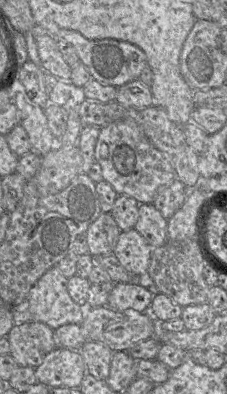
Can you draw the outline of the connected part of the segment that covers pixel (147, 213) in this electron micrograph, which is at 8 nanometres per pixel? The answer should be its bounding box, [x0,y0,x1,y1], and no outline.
[134,204,167,249]

